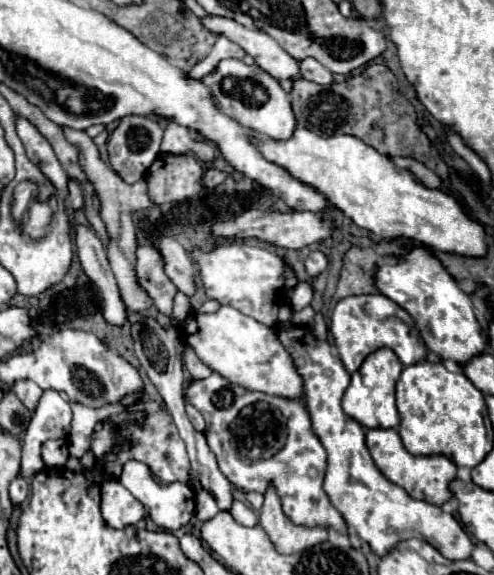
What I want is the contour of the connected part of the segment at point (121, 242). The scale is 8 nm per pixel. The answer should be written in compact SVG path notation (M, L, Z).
M63 129L65 131L65 137L69 143L73 143L77 149L79 149L79 155L81 155L81 169L83 173L87 175L87 179L95 185L97 189L97 195L101 199L101 219L105 221L107 225L107 231L111 235L111 245L109 245L109 263L111 263L111 269L113 269L113 275L117 277L117 285L121 289L121 299L125 303L125 307L131 311L131 313L139 313L139 311L147 311L153 301L151 297L137 285L135 277L133 277L133 253L135 253L135 247L137 247L137 237L135 237L135 231L133 231L133 221L131 221L131 215L133 211L143 211L143 209L151 209L151 207L157 207L153 203L153 199L149 197L149 187L147 187L147 181L139 181L137 185L127 185L115 171L111 171L99 157L99 151L97 151L97 145L93 143L93 139L85 133L85 131L75 131L75 129Z

